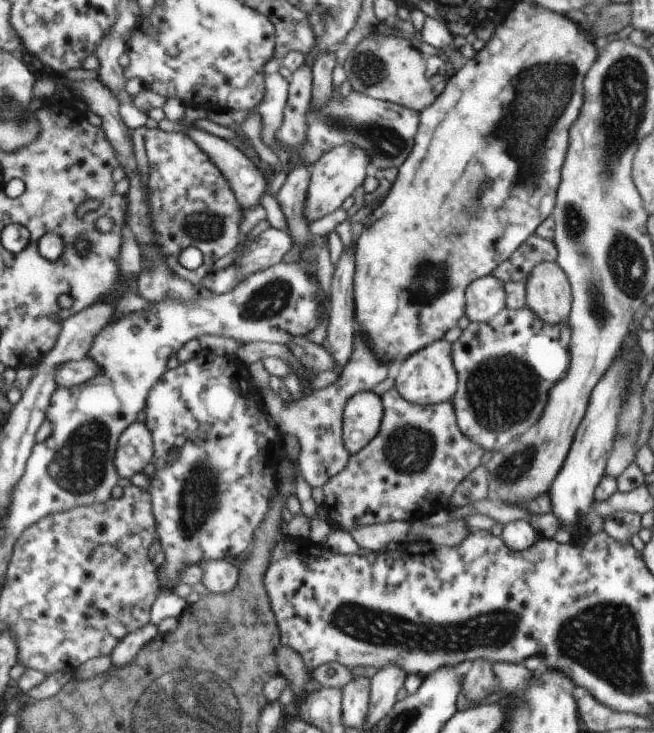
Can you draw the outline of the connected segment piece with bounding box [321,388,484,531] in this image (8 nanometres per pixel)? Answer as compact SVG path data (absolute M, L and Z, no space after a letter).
M395 388L384 393L381 400L384 416L378 434L360 452L351 454L346 468L321 488L325 494L323 507L327 510L328 519L333 526L345 531L365 524L376 525L390 521L410 523L421 520L420 516L446 510L458 484L480 466L484 456L484 450L460 432L452 402L420 406L408 402Z

